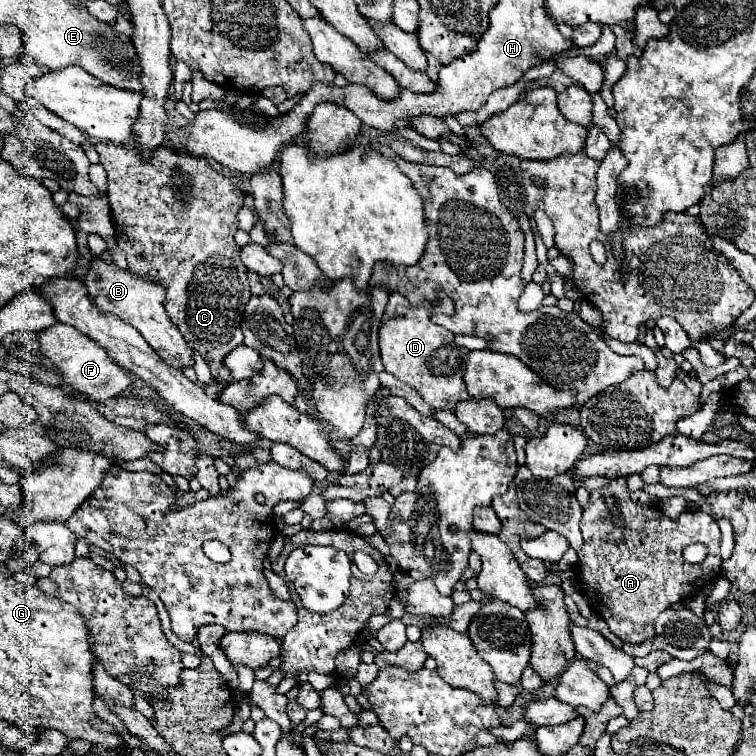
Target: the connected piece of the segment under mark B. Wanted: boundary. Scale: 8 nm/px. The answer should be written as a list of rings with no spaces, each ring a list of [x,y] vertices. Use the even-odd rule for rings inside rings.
[[[95,256],[89,264],[85,286],[89,290],[91,300],[109,314],[117,314],[123,320],[127,320],[139,334],[144,334],[145,340],[155,352],[175,368],[193,366],[193,350],[183,340],[177,326],[169,320],[163,300],[165,300],[165,288],[157,280],[149,280],[147,276],[133,274],[127,268],[121,270],[115,262],[105,262],[101,256]]]

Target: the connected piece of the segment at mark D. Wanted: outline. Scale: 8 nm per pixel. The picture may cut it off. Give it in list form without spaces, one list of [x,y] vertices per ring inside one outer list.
[[[439,292],[439,304],[437,306],[431,306],[431,303],[423,302],[421,306],[417,308],[411,308],[409,316],[405,318],[391,318],[387,320],[381,330],[379,330],[379,348],[381,348],[381,360],[383,360],[383,366],[389,374],[397,376],[401,382],[413,386],[415,390],[419,390],[421,398],[431,404],[433,408],[445,408],[445,410],[455,410],[455,404],[461,402],[461,400],[467,400],[469,394],[465,390],[465,382],[463,382],[463,364],[467,362],[467,350],[465,348],[459,348],[455,346],[453,342],[453,334],[447,332],[443,326],[437,326],[431,322],[431,316],[435,312],[441,312],[445,314],[453,314],[454,304],[451,298],[445,295],[444,292]]]

